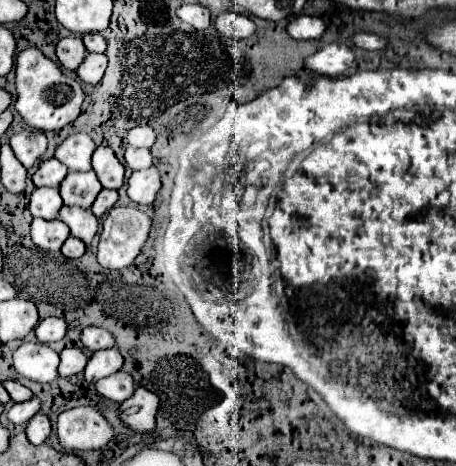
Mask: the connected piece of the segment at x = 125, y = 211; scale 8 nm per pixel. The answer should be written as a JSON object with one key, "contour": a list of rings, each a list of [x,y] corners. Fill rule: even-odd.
{"contour":[[[114,207],[102,219],[98,263],[106,269],[126,269],[148,241],[152,219],[138,207]]]}

